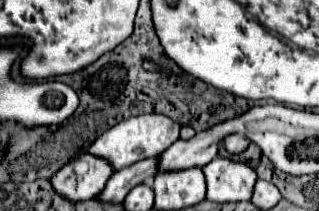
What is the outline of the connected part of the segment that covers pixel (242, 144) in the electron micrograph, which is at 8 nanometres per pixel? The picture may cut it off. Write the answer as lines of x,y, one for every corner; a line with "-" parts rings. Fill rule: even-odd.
235,133
235,135
229,135
225,137
225,147
229,153
243,153
247,147
249,147
249,139

